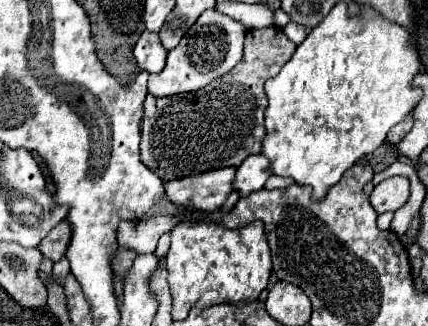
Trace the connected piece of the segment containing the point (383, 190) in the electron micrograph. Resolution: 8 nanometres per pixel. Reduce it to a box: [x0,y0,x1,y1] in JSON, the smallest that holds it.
[370,177,410,213]

